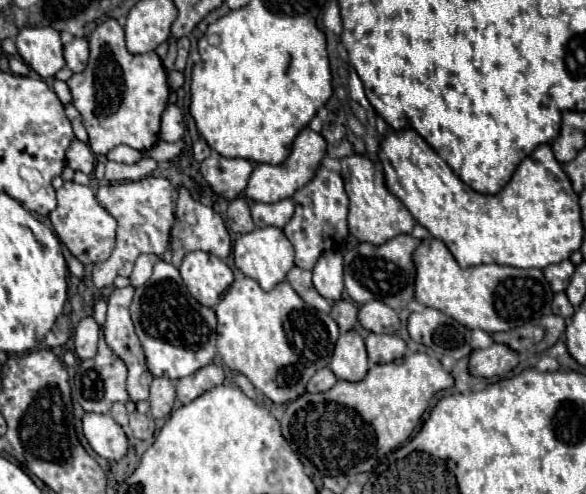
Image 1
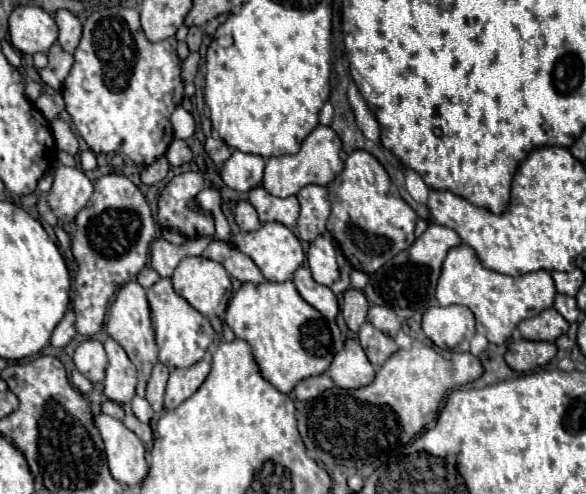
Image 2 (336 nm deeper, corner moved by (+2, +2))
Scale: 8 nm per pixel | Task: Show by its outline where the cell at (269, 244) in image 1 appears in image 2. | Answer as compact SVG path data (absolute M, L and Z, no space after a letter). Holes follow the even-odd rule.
M267 222L255 232L239 232L239 234L233 234L233 238L235 238L235 246L257 264L257 268L269 282L289 280L293 276L293 272L303 264L301 242L287 226L283 226L279 222Z

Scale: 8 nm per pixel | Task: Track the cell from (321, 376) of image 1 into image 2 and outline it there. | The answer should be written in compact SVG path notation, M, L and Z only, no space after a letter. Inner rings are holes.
M327 374L311 376L311 378L301 380L301 384L297 384L297 388L295 388L293 394L295 394L297 400L311 400L311 398L319 396L321 392L329 390L331 386L333 386L333 380Z

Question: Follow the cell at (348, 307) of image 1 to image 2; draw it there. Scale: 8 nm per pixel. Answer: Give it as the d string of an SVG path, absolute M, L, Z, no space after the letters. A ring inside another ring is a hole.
M349 288L343 296L343 310L341 310L349 330L359 332L361 324L367 320L367 310L369 310L369 302L363 296L363 292L355 290L355 288Z

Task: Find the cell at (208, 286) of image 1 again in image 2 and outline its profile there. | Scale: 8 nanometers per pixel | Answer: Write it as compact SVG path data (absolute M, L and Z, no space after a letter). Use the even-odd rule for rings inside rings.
M195 256L195 258L183 258L179 262L179 266L175 268L173 276L173 288L179 296L183 296L193 308L197 308L205 318L211 316L223 316L225 308L231 300L231 278L227 274L227 270L209 258L203 256Z

